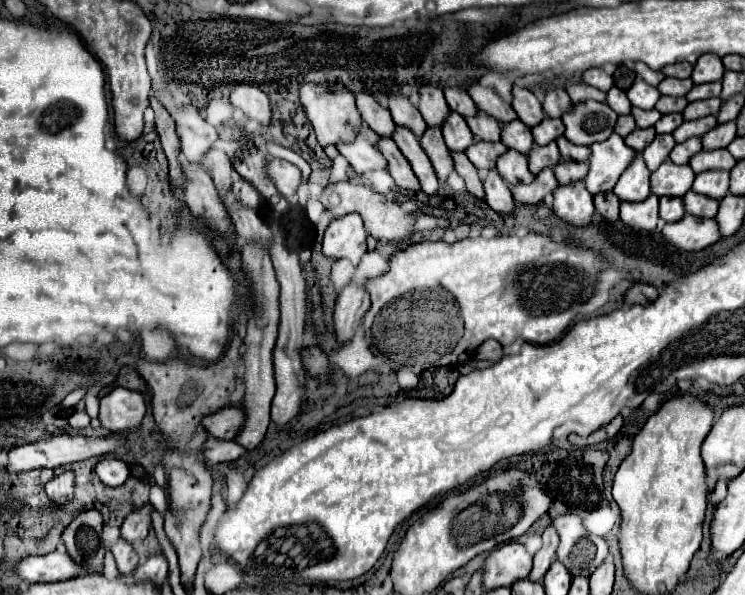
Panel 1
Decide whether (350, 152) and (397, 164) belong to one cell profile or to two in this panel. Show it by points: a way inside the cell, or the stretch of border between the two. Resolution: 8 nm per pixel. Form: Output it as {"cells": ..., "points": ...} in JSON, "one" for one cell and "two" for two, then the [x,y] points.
{"cells":"two","points":[[379,136],[377,147],[378,150],[382,153],[382,156],[386,159],[387,169]]}

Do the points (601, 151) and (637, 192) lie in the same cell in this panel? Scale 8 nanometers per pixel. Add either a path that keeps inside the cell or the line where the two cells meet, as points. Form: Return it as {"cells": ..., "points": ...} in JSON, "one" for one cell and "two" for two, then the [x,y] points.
{"cells":"two","points":[[613,191],[622,172],[628,168],[638,152]]}

